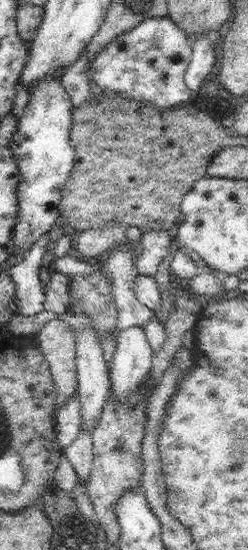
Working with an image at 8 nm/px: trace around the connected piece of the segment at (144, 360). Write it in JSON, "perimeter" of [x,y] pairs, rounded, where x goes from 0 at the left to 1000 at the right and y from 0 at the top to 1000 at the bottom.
{"perimeter":[[[581,593],[468,602],[468,640],[440,658],[448,704],[464,725],[496,729],[548,705],[581,702],[581,687],[613,669],[613,636]]]}

